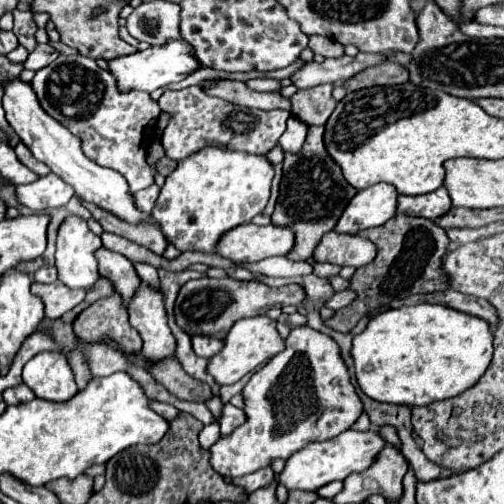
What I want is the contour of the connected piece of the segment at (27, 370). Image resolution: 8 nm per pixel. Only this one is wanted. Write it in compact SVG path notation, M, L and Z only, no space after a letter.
M43 352L43 356L29 360L23 368L23 382L41 400L65 402L77 394L67 356L55 356L55 352Z

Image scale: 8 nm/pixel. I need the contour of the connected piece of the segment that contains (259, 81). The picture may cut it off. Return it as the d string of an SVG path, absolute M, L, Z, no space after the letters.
M253 78L253 80L247 80L247 86L261 92L279 92L281 82L275 78Z

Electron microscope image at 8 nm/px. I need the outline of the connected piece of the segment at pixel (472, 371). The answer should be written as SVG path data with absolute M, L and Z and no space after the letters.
M437 304L401 306L369 320L367 328L353 336L351 356L357 384L369 398L383 404L429 406L439 400L455 398L479 382L493 356L493 336L485 320L455 312L453 308L443 308Z

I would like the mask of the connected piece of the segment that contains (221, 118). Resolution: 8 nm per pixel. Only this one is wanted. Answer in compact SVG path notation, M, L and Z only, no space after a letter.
M189 86L177 92L165 90L158 103L162 111L171 114L171 120L163 132L161 144L165 148L165 156L173 160L183 160L211 144L217 144L229 150L249 152L249 154L267 154L285 132L285 122L291 116L285 110L265 112L265 110L235 106L205 94L199 86Z

